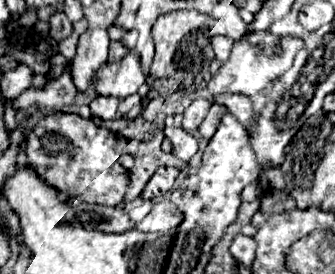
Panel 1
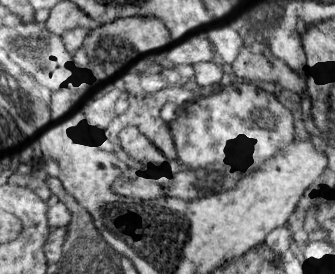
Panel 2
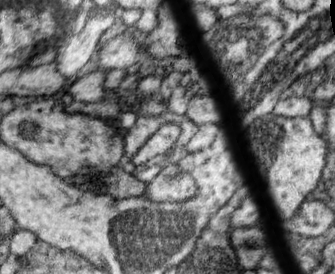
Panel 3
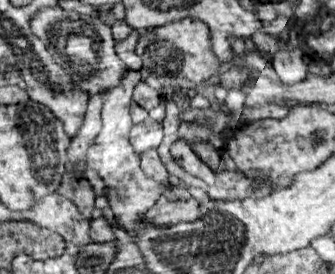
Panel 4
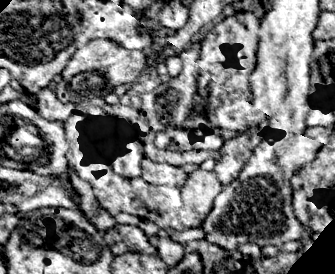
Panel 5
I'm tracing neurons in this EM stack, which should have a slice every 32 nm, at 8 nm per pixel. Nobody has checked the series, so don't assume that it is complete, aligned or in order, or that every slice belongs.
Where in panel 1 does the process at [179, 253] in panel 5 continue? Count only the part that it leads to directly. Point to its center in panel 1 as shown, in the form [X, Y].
[241, 249]

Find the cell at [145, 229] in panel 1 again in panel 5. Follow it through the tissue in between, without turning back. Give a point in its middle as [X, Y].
[199, 193]

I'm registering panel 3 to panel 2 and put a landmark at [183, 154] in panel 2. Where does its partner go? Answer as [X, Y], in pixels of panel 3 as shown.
[117, 157]

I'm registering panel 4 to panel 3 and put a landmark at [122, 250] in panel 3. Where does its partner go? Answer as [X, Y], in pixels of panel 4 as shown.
[234, 250]

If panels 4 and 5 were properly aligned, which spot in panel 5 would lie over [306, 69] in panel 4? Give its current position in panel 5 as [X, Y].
[183, 4]

